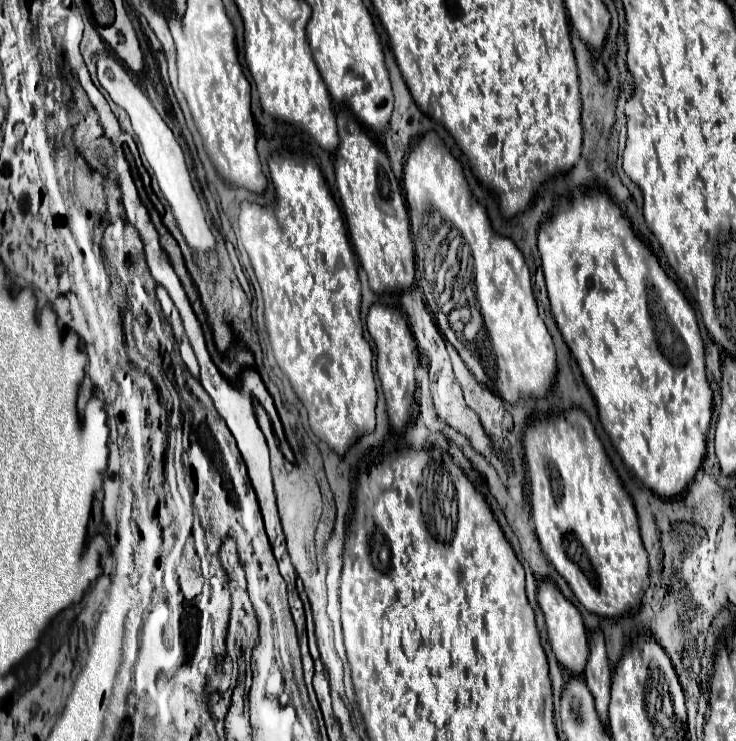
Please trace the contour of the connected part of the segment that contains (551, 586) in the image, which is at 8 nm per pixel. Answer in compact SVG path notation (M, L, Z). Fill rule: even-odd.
M541 582L537 600L539 600L539 606L541 606L543 614L545 614L553 654L557 656L559 664L567 672L571 672L573 676L581 676L583 670L585 670L589 648L587 648L587 630L585 630L585 624L583 624L583 618L581 618L579 610L561 594L561 590L559 590L559 586L555 582Z

